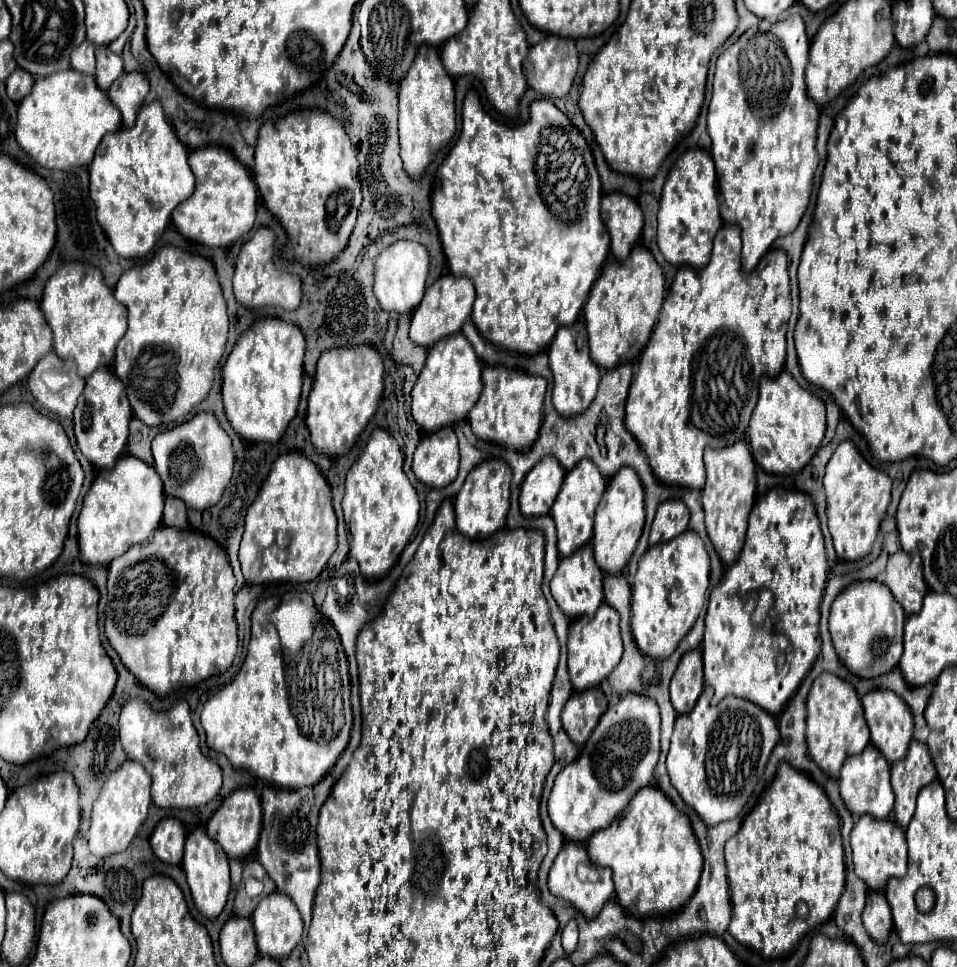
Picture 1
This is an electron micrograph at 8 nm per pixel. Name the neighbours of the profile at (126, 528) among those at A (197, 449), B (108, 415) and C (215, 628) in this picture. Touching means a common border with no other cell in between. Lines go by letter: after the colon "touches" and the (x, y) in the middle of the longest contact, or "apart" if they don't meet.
A: touches (160, 478)
B: touches (113, 466)
C: touches (136, 544)

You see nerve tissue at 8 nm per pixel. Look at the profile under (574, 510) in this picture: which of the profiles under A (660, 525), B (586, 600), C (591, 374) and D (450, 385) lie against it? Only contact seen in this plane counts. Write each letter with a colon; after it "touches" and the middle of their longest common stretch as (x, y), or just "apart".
A: apart
B: touches (575, 550)
C: apart
D: apart

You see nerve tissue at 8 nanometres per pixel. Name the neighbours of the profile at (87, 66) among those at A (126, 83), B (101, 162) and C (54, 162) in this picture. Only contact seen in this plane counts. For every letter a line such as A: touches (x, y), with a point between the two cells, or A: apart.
A: apart
B: apart
C: touches (81, 72)

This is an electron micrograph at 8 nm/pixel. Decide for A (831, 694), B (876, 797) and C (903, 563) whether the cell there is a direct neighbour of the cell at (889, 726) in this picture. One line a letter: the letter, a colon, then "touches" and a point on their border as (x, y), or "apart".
A: touches (865, 719)
B: touches (880, 752)
C: apart

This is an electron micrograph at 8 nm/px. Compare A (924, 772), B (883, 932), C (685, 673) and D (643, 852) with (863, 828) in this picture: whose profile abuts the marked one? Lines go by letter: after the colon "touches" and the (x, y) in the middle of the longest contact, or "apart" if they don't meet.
A: touches (897, 824)
B: touches (876, 891)
C: apart
D: apart

